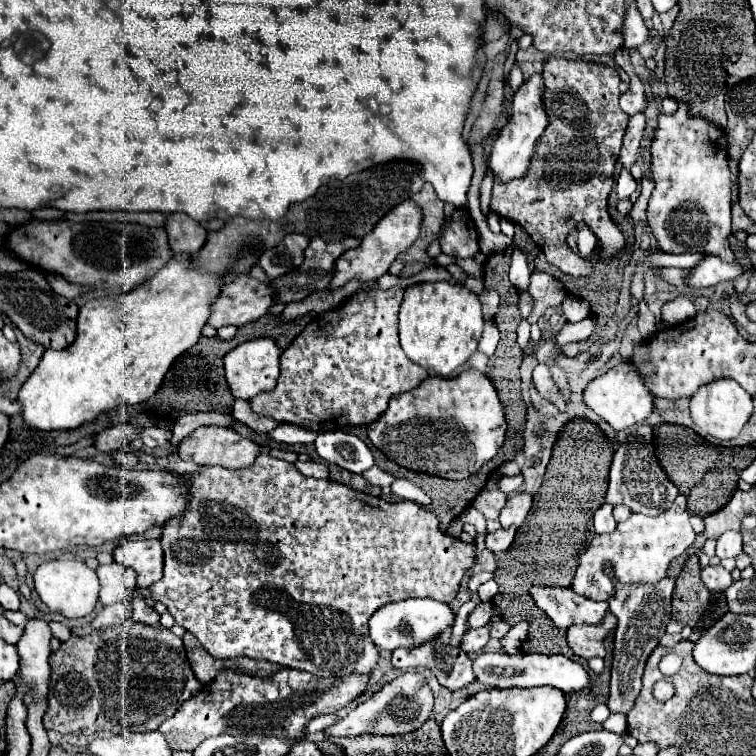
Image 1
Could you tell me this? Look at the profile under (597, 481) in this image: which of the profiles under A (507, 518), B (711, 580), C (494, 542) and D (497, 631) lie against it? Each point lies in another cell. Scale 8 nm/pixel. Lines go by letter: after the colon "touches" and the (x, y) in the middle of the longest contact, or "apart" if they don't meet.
A: touches (527, 513)
B: apart
C: touches (510, 544)
D: touches (507, 622)

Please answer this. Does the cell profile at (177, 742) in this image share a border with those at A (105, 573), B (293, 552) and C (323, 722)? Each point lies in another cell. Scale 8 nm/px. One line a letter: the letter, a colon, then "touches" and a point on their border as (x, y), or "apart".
A: apart
B: touches (324, 678)
C: touches (316, 717)

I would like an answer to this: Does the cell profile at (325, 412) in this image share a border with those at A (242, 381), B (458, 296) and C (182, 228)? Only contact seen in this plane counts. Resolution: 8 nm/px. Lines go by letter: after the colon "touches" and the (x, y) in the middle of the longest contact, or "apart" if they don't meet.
A: touches (277, 379)
B: touches (399, 340)
C: apart

